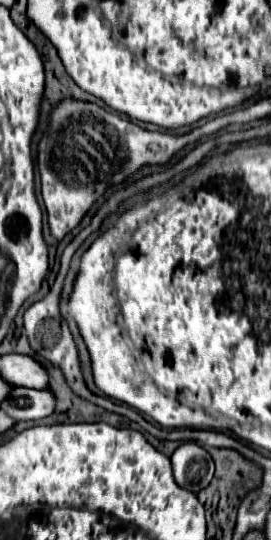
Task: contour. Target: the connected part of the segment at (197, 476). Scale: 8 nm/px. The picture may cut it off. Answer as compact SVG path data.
M187 442L181 444L173 456L171 456L171 464L173 464L173 476L175 482L189 490L189 492L199 492L205 486L209 486L211 478L213 478L213 460L211 456L197 444Z

